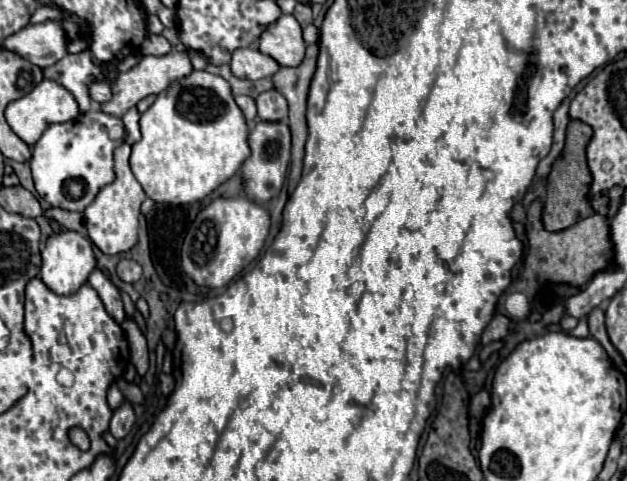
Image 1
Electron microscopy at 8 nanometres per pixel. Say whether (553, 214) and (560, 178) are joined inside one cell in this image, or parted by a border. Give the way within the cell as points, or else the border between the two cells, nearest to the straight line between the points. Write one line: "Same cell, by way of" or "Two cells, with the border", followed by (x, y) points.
Same cell, by way of (562, 196)

